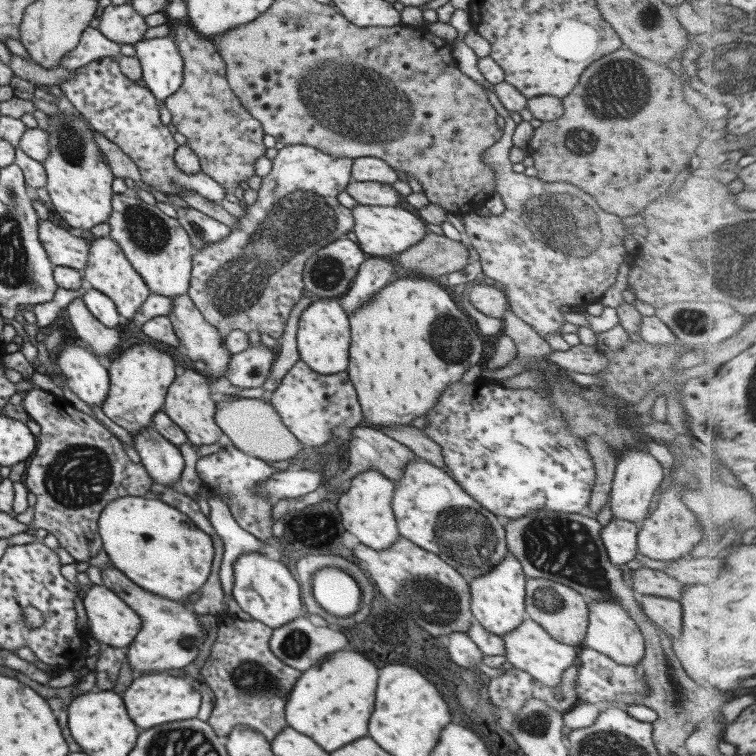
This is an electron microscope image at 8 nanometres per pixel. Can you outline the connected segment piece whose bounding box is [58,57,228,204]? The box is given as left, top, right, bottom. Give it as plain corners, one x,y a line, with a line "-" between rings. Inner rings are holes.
101,57
74,70
74,75
63,79
58,86
65,98
90,124
93,130
102,134
140,170
141,180
154,190
163,193
170,202
179,204
179,192
192,190
207,200
223,200
227,190
216,180
202,172
185,174
174,164
173,154
178,147
171,132
159,121
158,102
145,86
126,79
118,67
115,57

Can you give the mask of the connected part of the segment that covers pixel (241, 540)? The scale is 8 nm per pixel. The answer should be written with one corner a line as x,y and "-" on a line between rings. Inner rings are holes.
207,495
210,508
207,520
214,532
223,541
222,561
219,563
218,579
224,592
225,601
231,598
233,584
232,564
242,552
255,553
264,546
264,542
243,530
233,518
226,503
217,496

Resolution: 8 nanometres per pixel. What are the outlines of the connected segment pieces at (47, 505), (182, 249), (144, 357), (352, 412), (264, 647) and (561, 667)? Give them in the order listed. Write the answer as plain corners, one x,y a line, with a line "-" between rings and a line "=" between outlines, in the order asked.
30,390
25,393
21,406
40,428
36,449
26,461
27,469
22,477
27,492
35,495
37,499
33,520
27,529
47,530
48,534
55,536
58,545
64,548
76,562
86,562
102,550
97,521
103,507
121,497
149,497
147,491
153,483
152,478
143,465
131,462
125,455
122,444
109,430
83,412
71,410
70,404
63,397
55,397
43,390
=
115,193
112,195
111,208
106,220
109,226
108,237
117,242
150,292
168,298
186,294
194,250
184,228
176,219
169,218
155,205
142,202
139,197
=
147,343
131,345
109,366
109,389
100,409
109,420
135,436
152,427
153,415
162,410
167,388
175,378
175,364
168,354
=
298,361
281,378
272,393
266,399
279,415
281,423
302,444
322,447
333,437
331,430
337,426
352,429
362,425
362,412
356,399
354,387
348,380
348,374
317,374
303,362
=
225,618
217,626
217,636
209,655
199,668
199,676
213,691
215,704
209,726
217,736
227,736
235,726
260,732
270,740
286,725
284,704
299,672
277,660
268,649
272,629
256,620
=
524,618
512,631
506,632
503,639
505,660
513,668
528,672
534,679
541,681
546,687
551,687
554,697
560,697
556,690
561,673
573,664
576,664
578,648
573,645
561,644
545,632
534,620

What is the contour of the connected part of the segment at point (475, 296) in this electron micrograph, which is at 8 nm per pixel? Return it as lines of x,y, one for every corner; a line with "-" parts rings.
484,282
474,285
468,293
470,303
484,315
501,320
501,316
507,310
505,293
493,285

